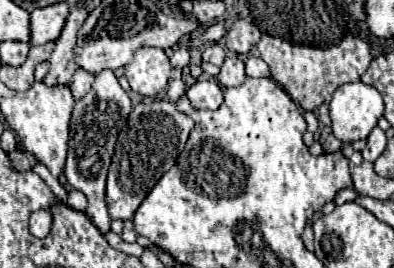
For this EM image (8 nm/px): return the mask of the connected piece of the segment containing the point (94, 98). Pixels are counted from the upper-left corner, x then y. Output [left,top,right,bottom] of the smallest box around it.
[66,69,132,231]

